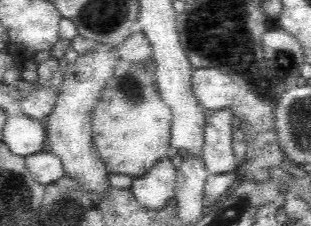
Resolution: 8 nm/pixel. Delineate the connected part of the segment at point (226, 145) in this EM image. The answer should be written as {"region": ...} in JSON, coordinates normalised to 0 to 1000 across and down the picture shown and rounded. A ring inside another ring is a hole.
{"region":[[[723,473],[666,518],[650,704],[678,765],[752,757],[765,721],[746,659],[749,482]]]}

